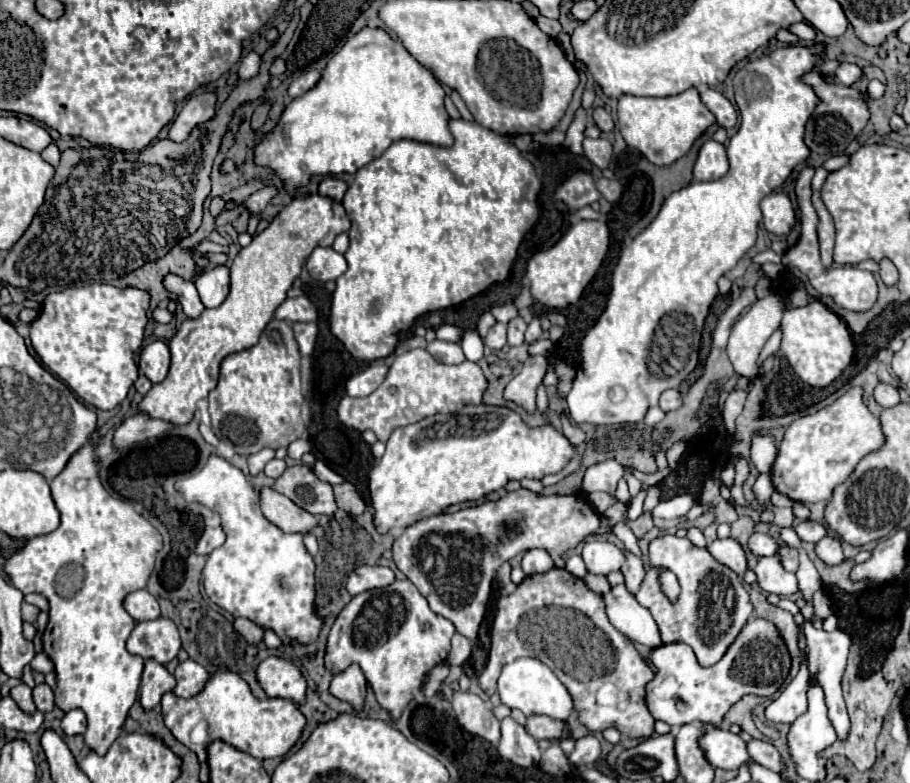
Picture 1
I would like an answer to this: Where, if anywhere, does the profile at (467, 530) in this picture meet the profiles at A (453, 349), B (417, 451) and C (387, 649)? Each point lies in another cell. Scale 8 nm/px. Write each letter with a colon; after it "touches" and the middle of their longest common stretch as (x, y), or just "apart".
A: apart
B: touches (421, 519)
C: touches (429, 603)

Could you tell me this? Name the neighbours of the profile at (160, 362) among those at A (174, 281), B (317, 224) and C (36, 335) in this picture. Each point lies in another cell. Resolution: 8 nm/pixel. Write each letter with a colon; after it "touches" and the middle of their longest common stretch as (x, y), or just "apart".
A: apart
B: touches (168, 368)
C: touches (137, 359)

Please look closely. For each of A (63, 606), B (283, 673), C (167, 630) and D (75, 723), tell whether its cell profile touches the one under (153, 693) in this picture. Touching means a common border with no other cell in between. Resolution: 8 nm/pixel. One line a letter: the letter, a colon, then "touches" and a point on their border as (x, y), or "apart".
A: touches (140, 680)
B: apart
C: touches (156, 661)
D: apart

